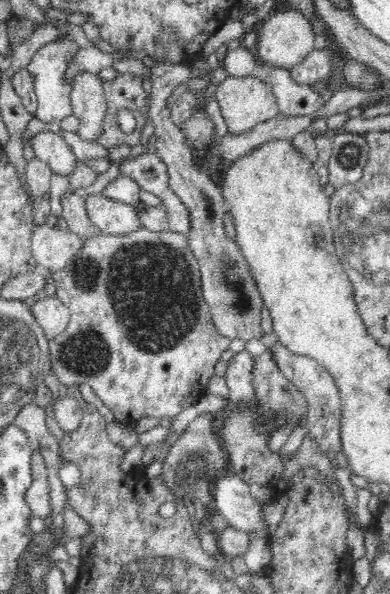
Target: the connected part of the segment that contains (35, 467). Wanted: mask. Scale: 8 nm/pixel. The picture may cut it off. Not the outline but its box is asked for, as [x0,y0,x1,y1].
[25,450,53,521]

